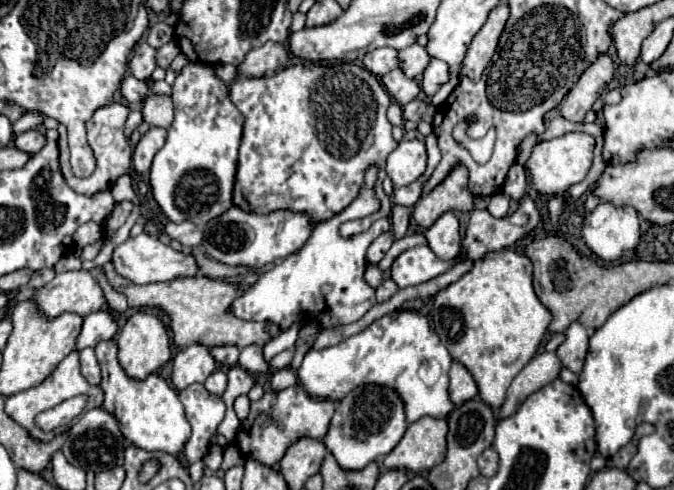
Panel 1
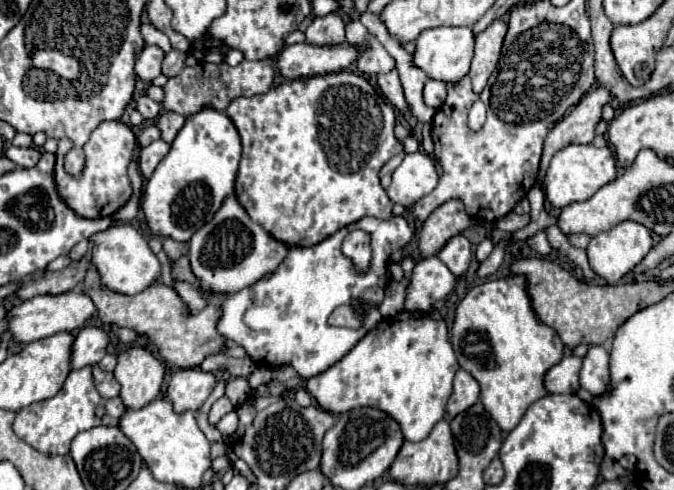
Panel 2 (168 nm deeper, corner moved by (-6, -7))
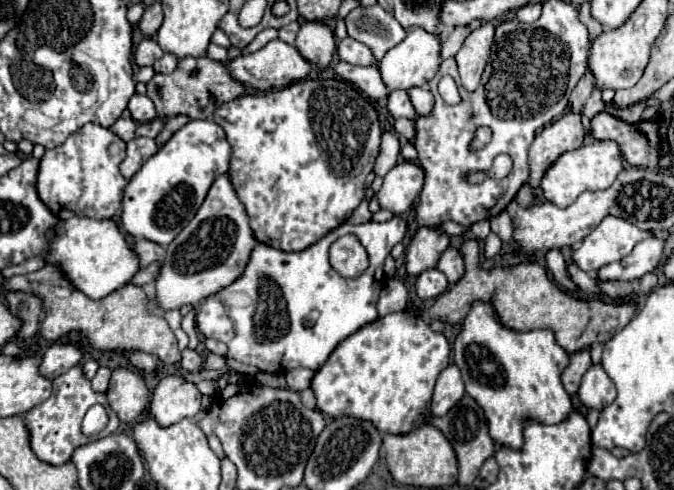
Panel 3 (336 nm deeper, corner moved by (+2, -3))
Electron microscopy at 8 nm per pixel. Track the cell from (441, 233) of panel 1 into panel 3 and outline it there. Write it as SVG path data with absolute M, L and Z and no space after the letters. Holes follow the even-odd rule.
M449 247L449 249L441 255L441 259L439 259L439 263L437 263L437 269L439 269L441 273L445 273L449 285L453 287L453 285L465 275L465 263L463 263L461 253L459 253L457 249Z

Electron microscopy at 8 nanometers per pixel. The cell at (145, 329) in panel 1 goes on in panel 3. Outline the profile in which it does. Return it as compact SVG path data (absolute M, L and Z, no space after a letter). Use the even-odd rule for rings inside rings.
M117 367L111 375L107 401L121 423L135 423L149 403L149 393L141 375L125 367Z

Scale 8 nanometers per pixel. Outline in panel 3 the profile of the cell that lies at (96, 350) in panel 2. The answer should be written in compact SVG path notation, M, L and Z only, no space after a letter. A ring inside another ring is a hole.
M53 343L43 353L43 359L41 359L41 365L39 365L39 373L45 379L55 379L63 371L69 371L73 365L77 365L79 359L81 359L81 349L77 345Z

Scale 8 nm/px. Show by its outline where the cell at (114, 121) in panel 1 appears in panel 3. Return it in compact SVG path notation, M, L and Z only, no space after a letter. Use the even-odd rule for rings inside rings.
M95 123L83 125L79 131L69 135L63 145L45 151L37 175L39 199L59 219L69 219L73 215L97 221L115 219L121 209L123 187L127 185L127 179L123 179L123 175L119 173L123 155L123 139Z

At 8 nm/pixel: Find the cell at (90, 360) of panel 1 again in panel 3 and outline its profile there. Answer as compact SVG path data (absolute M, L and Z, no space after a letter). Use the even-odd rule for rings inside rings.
M99 367L99 371L97 371L95 377L91 379L91 383L93 383L93 391L101 391L101 393L105 393L107 387L109 387L109 375L111 375L109 367Z

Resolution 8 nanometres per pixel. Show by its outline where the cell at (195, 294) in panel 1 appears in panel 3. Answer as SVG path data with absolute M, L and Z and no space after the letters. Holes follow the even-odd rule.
M43 267L39 271L27 273L27 275L13 275L11 279L3 281L3 291L21 291L29 293L41 299L45 317L41 319L41 335L47 341L59 341L61 337L67 337L69 333L81 333L89 345L97 351L145 351L155 357L159 357L163 363L177 363L179 361L179 349L177 339L173 331L169 329L167 321L163 317L157 317L149 313L147 309L147 297L141 287L137 285L125 285L111 295L93 301L81 291L75 291L55 267Z

